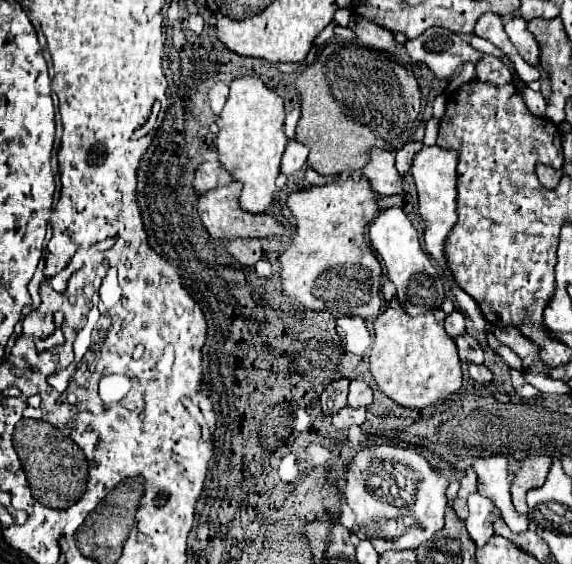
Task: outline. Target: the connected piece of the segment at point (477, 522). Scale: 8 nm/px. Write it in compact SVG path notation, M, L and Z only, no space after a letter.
M478 492L468 496L468 508L470 508L470 516L466 518L466 530L474 540L474 544L482 548L492 538L494 534L492 524L500 516L500 512L488 498L480 496Z

